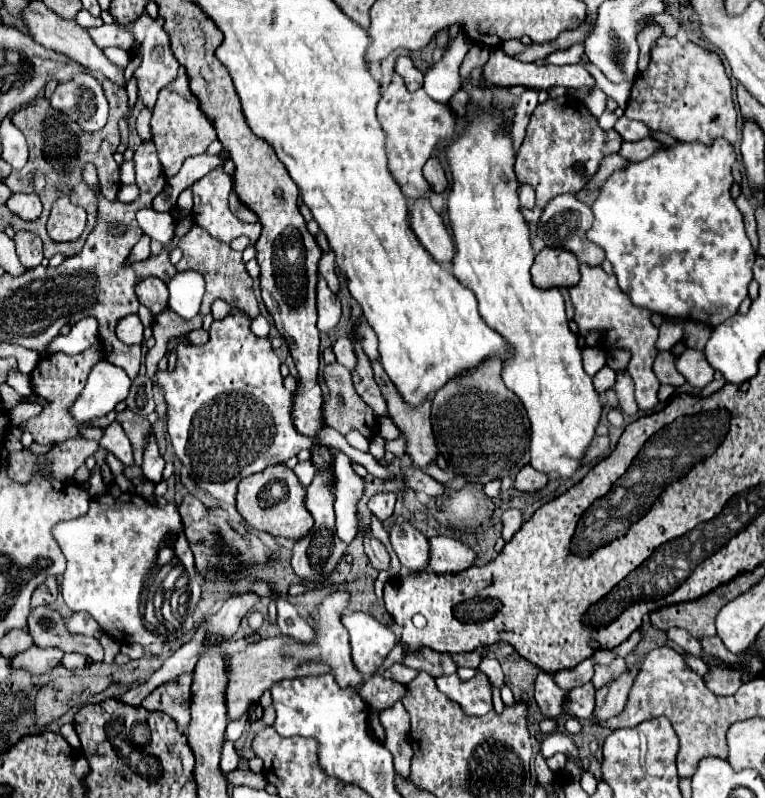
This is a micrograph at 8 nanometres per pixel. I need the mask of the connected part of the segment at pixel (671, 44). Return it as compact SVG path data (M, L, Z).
M661 36L659 42L655 42L649 68L637 76L631 88L625 116L647 124L651 130L667 132L679 142L713 144L713 140L725 138L735 144L740 139L731 80L721 58L693 42L683 46L677 38L669 36Z

